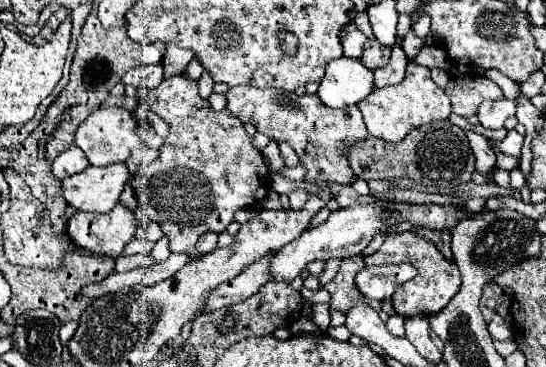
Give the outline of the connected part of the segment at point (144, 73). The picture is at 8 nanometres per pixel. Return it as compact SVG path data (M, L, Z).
M151 64L151 66L137 66L129 70L121 82L125 84L135 84L139 88L157 88L163 82L163 66L161 64Z

